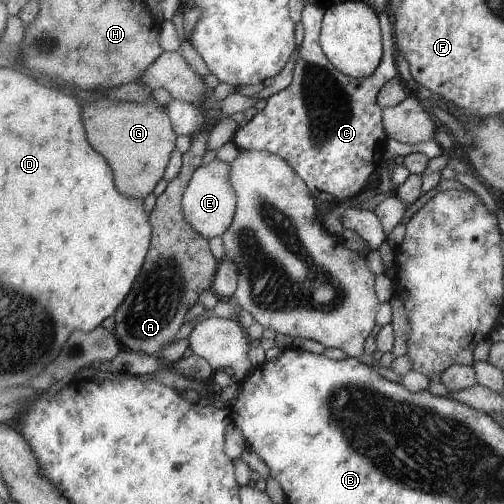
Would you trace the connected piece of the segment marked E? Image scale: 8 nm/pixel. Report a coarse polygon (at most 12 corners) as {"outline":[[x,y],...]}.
{"outline":[[231,165],[195,171],[183,212],[209,239],[231,227],[238,206]]}

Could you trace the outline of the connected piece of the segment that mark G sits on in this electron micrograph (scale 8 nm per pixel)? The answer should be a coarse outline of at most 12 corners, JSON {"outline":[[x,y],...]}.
{"outline":[[86,100],[88,138],[119,192],[146,198],[177,133],[158,101]]}

